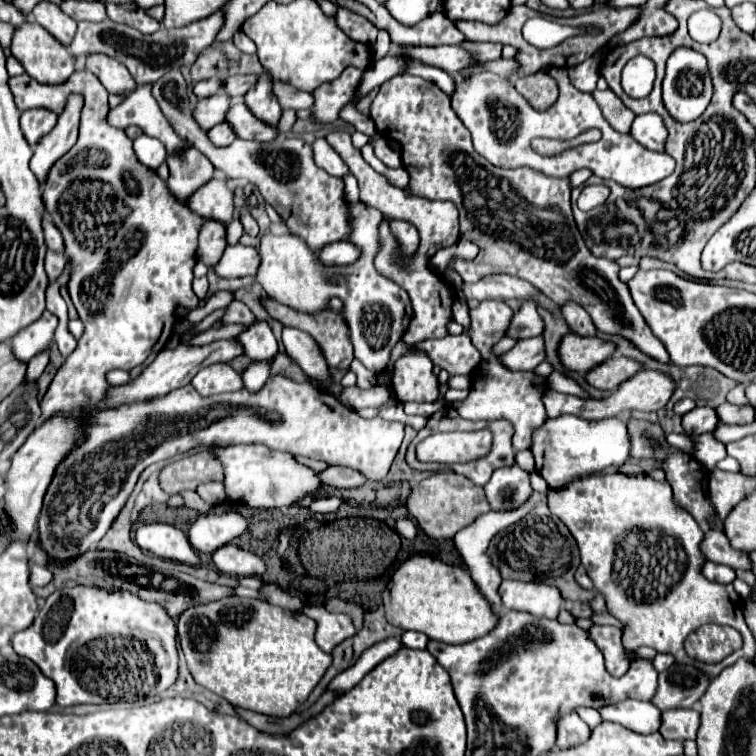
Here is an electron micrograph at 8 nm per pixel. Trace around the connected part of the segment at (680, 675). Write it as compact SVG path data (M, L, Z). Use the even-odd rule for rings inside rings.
M674 664L668 670L660 672L658 692L652 702L660 710L692 708L702 698L708 684L710 678L696 666Z

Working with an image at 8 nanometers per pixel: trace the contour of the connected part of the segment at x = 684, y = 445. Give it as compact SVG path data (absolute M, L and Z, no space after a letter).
M686 433L667 434L666 441L671 446L673 446L683 452L692 453L692 441L690 440L690 437Z

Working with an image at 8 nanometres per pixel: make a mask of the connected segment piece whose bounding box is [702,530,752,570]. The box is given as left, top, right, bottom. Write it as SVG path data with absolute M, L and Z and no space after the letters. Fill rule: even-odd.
M708 530L706 538L702 542L702 552L710 562L718 562L724 566L730 566L734 570L752 570L750 556L746 562L746 552L738 552L736 548L730 546L726 534L718 530Z

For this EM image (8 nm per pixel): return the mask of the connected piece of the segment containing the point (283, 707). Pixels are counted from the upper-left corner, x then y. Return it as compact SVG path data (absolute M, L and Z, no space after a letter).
M236 596L224 600L232 602L216 600L210 604L192 606L178 618L180 646L192 678L206 690L226 698L232 706L272 718L290 716L300 704L308 700L310 692L316 688L316 684L322 680L328 666L332 664L332 654L322 652L314 640L316 622L302 612L290 612L262 600Z

